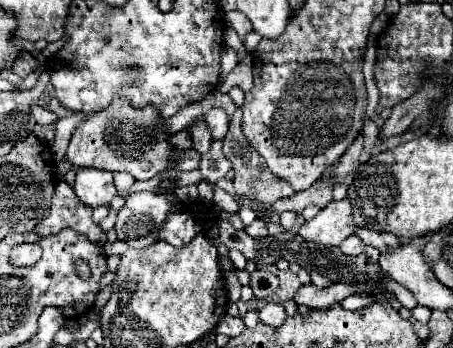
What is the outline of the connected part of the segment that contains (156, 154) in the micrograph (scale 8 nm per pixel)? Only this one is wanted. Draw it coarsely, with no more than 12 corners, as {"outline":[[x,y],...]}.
{"outline":[[116,99],[70,139],[74,167],[150,179],[172,147],[162,117]]}

